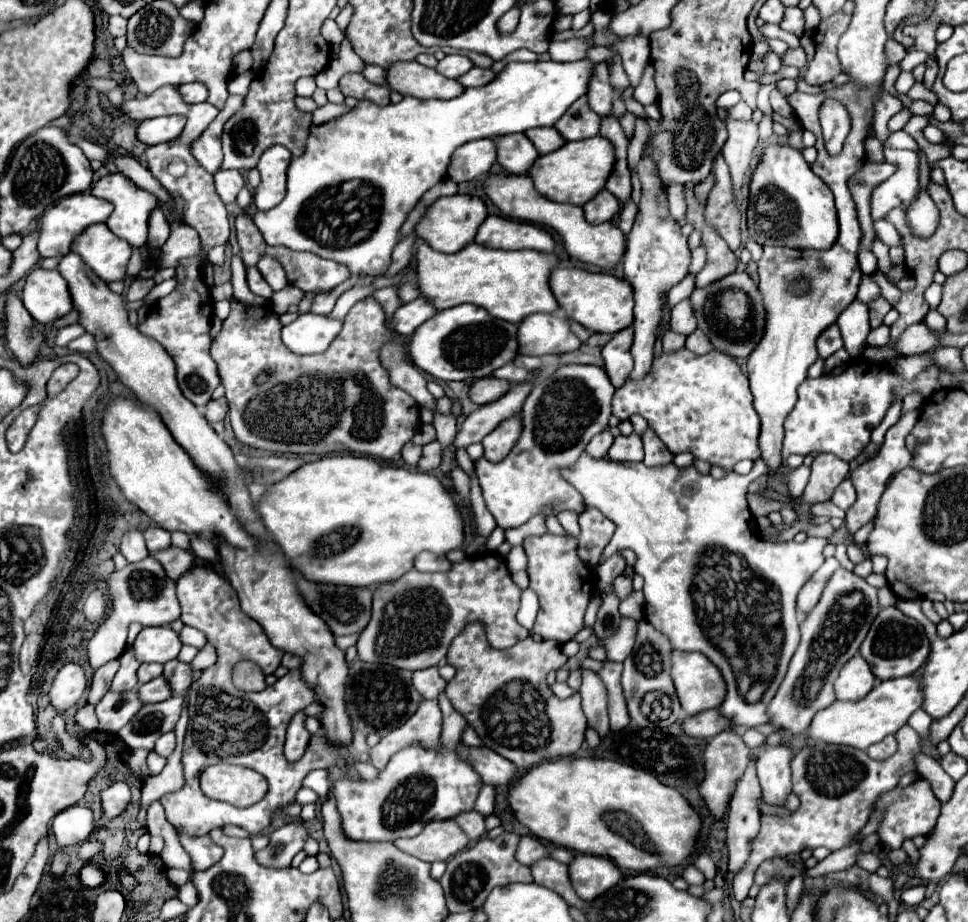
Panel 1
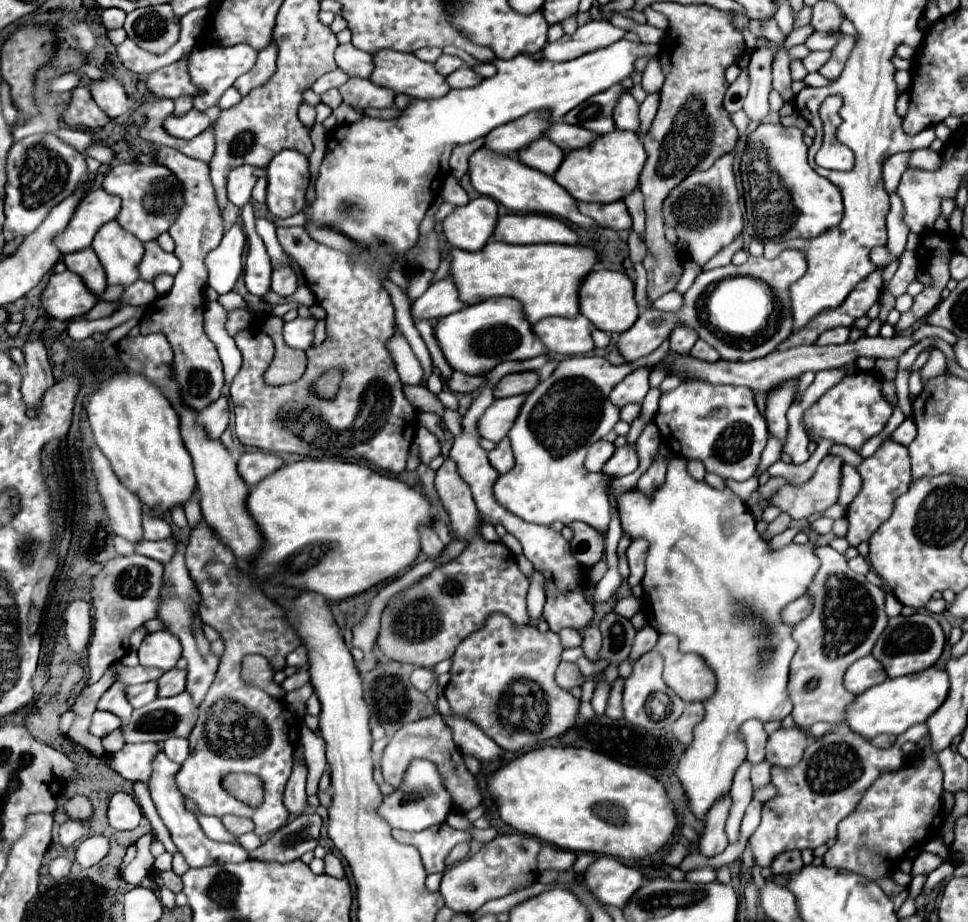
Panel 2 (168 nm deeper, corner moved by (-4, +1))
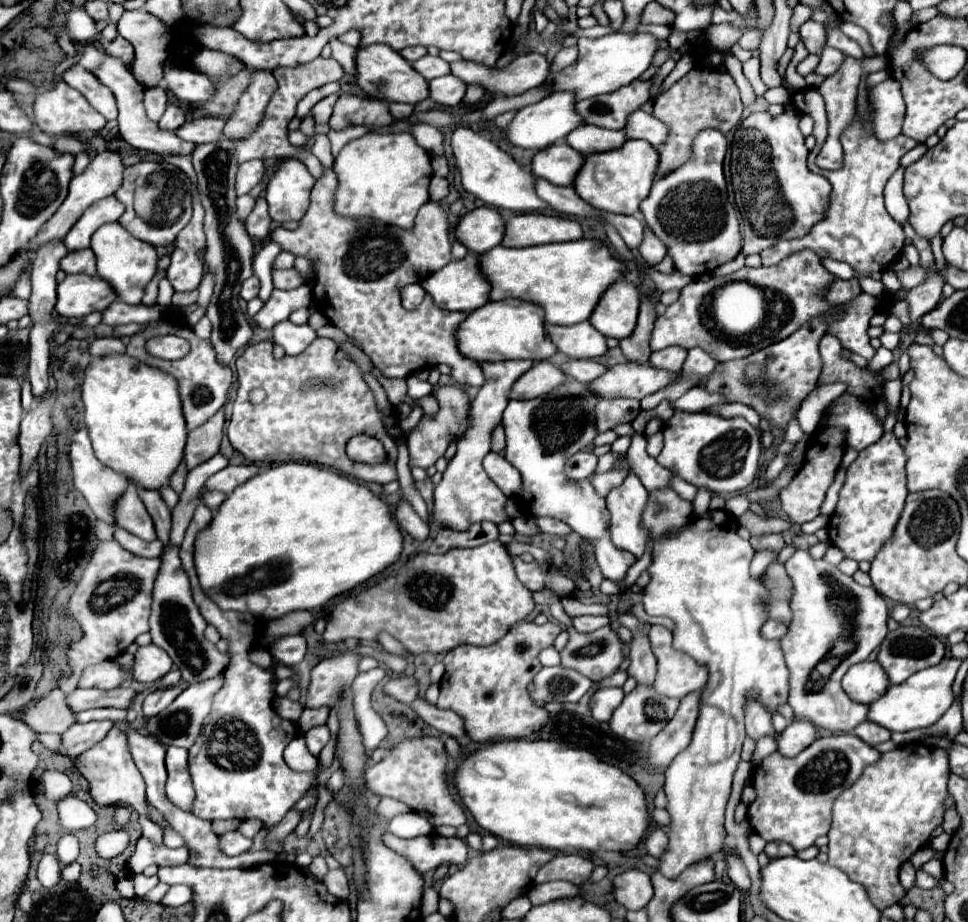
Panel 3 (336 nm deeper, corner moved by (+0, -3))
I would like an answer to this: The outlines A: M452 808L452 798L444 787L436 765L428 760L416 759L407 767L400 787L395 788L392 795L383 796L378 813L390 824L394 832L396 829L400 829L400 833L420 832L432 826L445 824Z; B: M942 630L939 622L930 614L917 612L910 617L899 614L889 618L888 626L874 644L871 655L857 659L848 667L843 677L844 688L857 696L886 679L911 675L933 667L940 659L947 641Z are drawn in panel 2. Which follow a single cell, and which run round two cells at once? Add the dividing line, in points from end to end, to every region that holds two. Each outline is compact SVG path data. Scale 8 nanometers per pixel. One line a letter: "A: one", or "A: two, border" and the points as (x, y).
A: one
B: two, border (871, 655), (883, 666), (885, 673), (889, 677)

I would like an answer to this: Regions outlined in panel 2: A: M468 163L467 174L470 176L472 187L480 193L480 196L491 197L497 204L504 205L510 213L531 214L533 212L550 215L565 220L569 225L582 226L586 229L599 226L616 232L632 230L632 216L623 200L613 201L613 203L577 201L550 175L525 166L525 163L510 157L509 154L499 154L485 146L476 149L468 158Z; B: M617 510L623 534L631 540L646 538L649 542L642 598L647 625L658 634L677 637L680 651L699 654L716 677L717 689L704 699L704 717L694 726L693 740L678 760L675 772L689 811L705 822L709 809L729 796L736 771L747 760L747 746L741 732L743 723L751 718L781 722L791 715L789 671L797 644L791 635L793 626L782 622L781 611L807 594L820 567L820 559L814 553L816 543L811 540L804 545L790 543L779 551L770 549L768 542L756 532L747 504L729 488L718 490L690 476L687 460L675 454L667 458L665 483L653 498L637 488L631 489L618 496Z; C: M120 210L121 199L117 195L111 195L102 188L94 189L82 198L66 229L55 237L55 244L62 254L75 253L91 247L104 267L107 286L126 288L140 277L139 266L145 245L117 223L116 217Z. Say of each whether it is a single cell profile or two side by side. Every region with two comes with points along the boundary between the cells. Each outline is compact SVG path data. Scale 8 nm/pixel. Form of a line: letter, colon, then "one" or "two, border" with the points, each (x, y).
A: two, border (577, 201), (576, 206), (597, 225)
B: one
C: two, border (115, 220), (112, 219), (106, 222), (95, 233), (90, 244), (91, 246)

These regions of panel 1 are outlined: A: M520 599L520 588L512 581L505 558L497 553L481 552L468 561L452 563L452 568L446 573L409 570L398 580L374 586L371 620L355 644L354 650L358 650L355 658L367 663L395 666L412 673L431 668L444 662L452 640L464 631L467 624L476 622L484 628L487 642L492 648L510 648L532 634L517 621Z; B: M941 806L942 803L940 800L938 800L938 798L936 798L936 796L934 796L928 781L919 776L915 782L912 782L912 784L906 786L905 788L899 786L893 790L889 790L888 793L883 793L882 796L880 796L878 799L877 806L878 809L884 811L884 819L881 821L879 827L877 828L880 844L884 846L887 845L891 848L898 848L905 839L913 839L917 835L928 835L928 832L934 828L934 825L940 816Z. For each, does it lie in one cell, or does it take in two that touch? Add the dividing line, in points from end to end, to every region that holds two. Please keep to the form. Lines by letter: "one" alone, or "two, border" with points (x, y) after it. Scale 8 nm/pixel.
A: one
B: one

